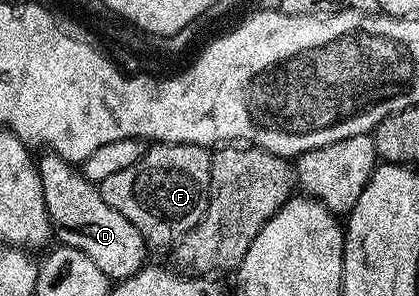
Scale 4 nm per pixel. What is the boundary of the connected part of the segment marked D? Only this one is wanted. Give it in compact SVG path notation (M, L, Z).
M53 152L43 155L43 158L37 159L38 171L50 225L57 241L84 252L84 256L88 256L88 260L92 260L92 264L96 264L96 268L100 268L100 272L107 274L111 280L131 278L140 272L148 262L148 247L136 224L132 224L132 220L124 220L124 216L120 216L120 212L104 200L101 189L88 181L77 165L66 162Z

